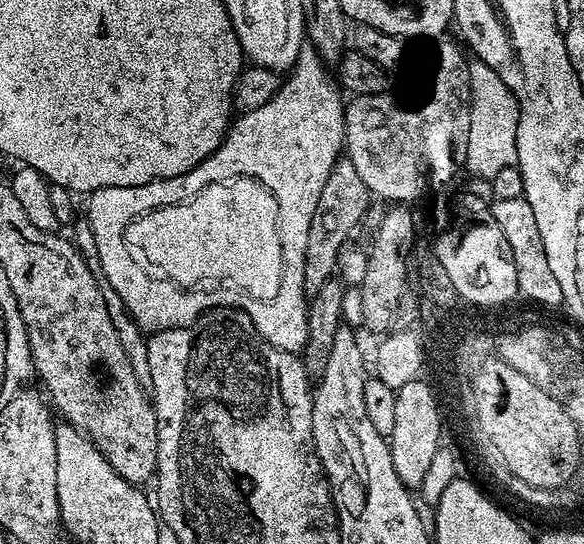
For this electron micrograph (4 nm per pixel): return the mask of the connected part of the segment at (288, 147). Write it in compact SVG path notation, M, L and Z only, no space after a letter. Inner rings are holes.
M305 41L299 50L299 59L280 82L274 97L257 109L242 112L228 126L219 148L205 161L189 169L189 173L149 181L145 185L97 189L86 196L85 222L96 242L95 257L100 259L100 267L107 280L143 333L190 328L203 314L204 301L196 294L174 291L172 287L151 283L151 279L143 276L133 266L132 255L125 250L123 234L127 226L139 215L156 207L168 207L193 198L207 187L209 181L238 183L239 180L247 180L259 184L265 192L297 195L299 199L307 199L309 205L317 205L317 197L321 197L321 189L325 189L325 181L344 150L345 99L339 83L327 71L328 64L323 62L317 49Z

